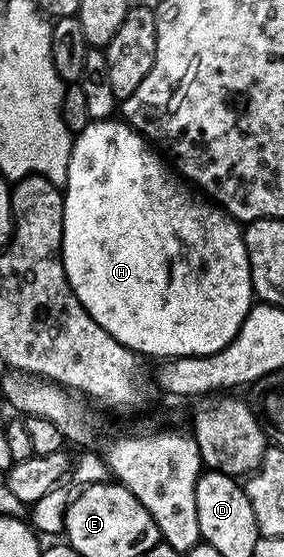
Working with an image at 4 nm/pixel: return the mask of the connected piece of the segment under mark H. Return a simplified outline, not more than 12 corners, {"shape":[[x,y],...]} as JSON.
{"shape":[[127,120],[75,134],[64,266],[111,337],[208,357],[244,234]]}

